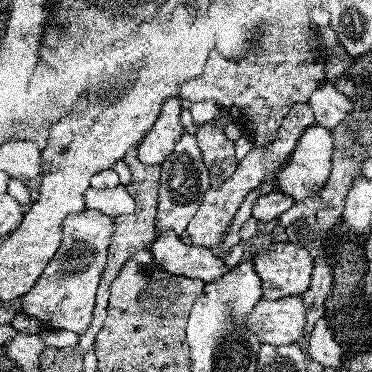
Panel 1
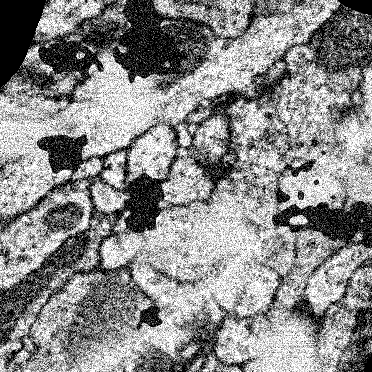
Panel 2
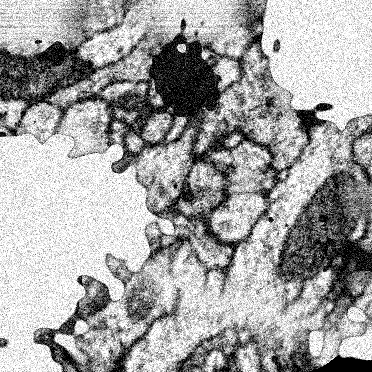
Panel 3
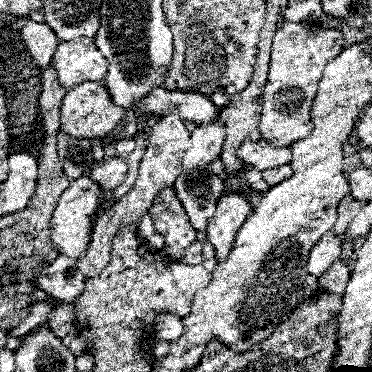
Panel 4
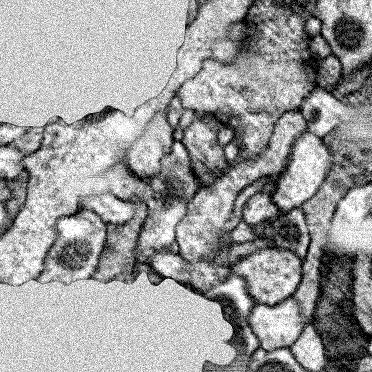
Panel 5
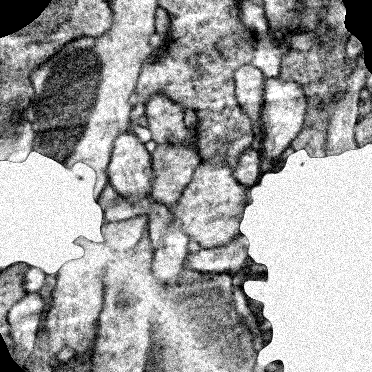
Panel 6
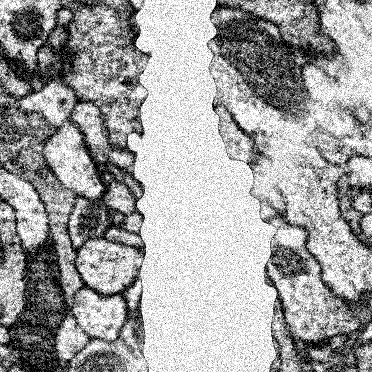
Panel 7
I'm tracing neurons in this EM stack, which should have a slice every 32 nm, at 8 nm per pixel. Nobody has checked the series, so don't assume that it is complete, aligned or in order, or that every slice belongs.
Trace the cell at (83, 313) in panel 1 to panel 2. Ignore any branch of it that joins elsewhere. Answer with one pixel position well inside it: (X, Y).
(7, 260)

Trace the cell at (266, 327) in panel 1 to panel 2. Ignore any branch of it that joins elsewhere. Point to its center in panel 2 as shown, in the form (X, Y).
(240, 340)

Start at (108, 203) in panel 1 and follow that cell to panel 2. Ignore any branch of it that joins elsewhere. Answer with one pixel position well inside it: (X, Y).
(108, 200)

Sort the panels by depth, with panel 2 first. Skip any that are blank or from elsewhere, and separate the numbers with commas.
2, 6, 3, 7, 5, 4, 1

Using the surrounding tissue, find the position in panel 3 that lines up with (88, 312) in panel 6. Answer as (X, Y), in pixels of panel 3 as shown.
(153, 341)

